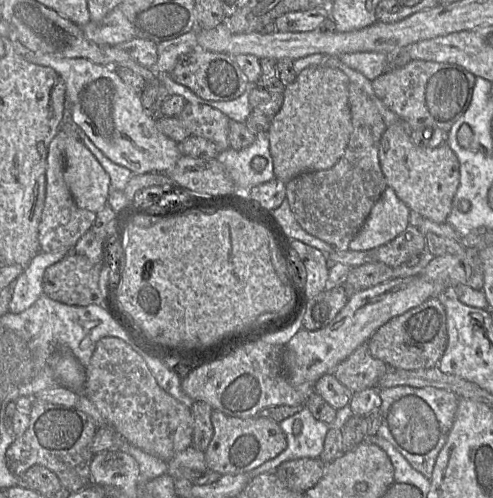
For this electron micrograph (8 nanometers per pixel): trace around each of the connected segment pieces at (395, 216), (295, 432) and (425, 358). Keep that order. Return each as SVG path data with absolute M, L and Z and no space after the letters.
M387 186L361 230L349 243L349 249L367 251L392 241L410 225L410 212L394 189Z
M306 406L279 424L286 436L286 449L275 458L248 472L247 474L251 479L261 473L276 472L278 466L284 461L319 458L323 451L325 437L330 425L317 420Z
M431 297L421 305L390 319L368 341L370 354L390 368L416 370L438 365L448 341L446 311L441 297Z

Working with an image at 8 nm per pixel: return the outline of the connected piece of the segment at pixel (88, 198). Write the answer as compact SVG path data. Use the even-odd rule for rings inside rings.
M62 118L62 125L61 125L60 131L63 131L63 132L66 133L66 144L65 144L65 149L64 149L64 180L65 180L65 183L68 186L75 203L77 204L77 206L79 208L97 213L100 209L102 209L108 203L108 196L109 196L109 193L110 193L110 190L111 190L110 176L104 170L104 168L101 166L101 164L98 162L98 160L95 158L95 156L85 146L85 144L83 143L83 141L80 139L79 135L77 134L77 131L75 131L75 130L65 130L65 124L63 123L63 118Z

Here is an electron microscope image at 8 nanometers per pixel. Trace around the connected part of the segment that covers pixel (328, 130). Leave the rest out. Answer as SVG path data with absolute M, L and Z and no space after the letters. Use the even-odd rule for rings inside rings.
M319 65L305 68L297 75L293 83L285 86L283 105L271 118L268 129L275 178L287 183L303 173L327 170L340 160L352 132L349 83L350 80L343 71Z

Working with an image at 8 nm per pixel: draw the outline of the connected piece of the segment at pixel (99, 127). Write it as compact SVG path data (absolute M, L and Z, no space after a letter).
M22 51L32 63L54 69L64 80L66 97L71 103L72 119L94 145L113 163L129 169L133 174L164 173L171 170L181 157L179 144L164 135L157 126L157 117L142 105L139 96L125 84L110 65L95 64L85 58L68 58L49 53Z

